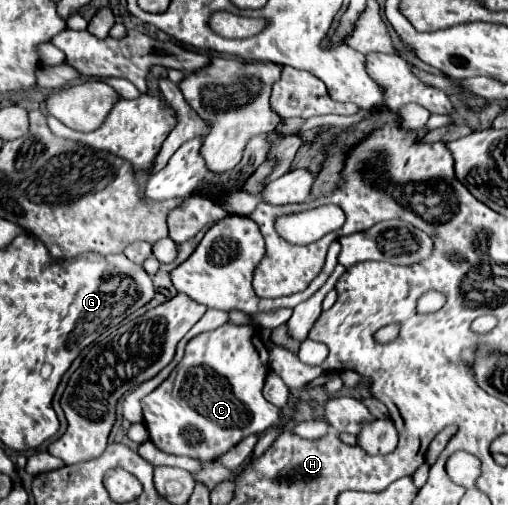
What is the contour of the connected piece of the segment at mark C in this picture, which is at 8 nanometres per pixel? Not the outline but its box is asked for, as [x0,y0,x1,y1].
[143,323,281,489]

